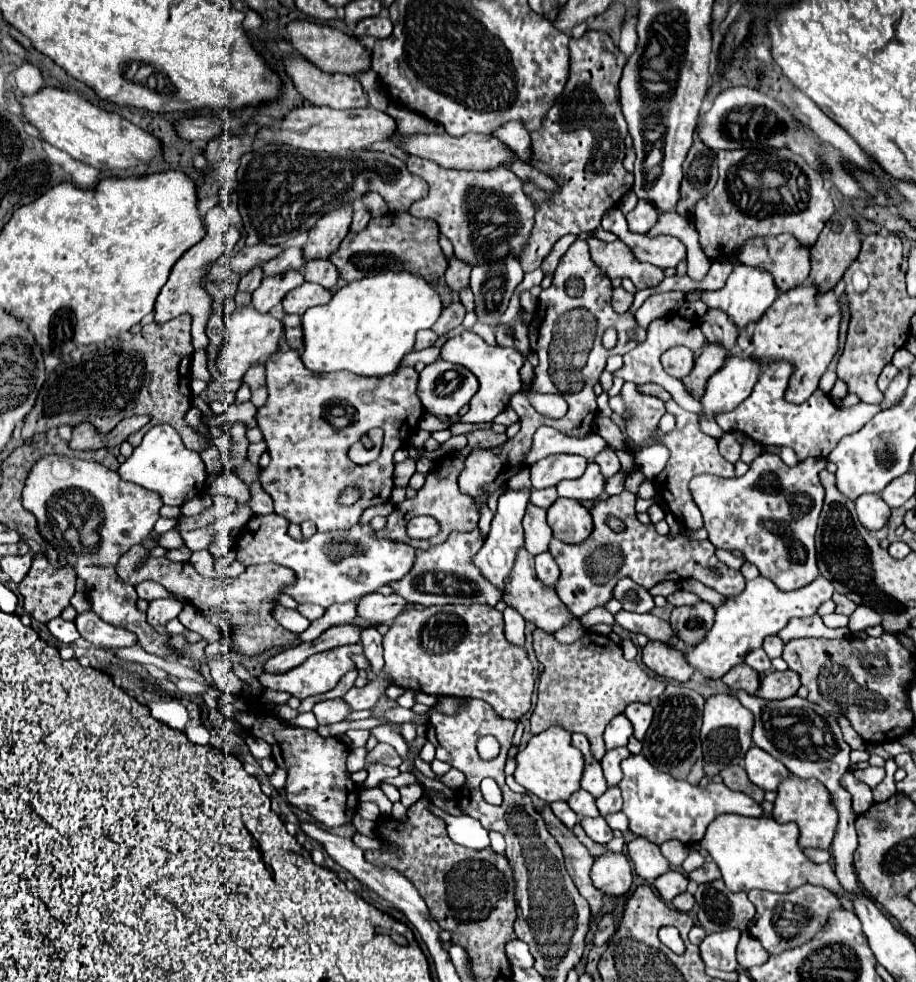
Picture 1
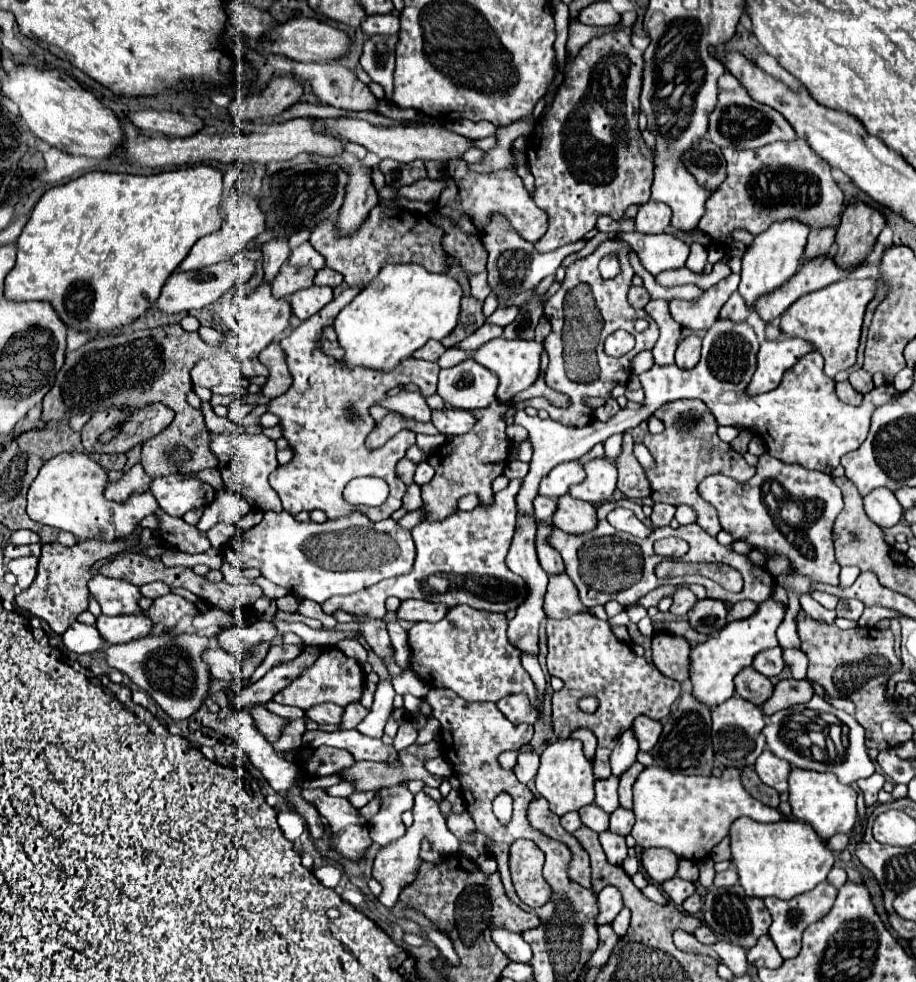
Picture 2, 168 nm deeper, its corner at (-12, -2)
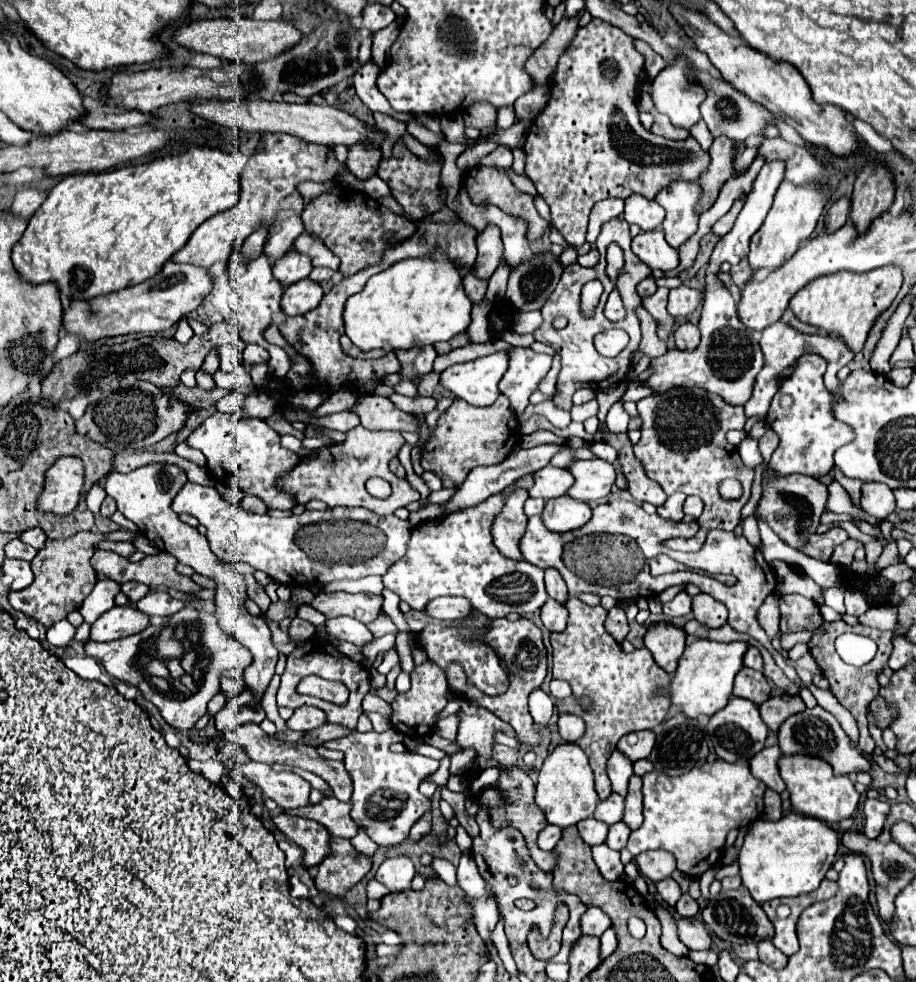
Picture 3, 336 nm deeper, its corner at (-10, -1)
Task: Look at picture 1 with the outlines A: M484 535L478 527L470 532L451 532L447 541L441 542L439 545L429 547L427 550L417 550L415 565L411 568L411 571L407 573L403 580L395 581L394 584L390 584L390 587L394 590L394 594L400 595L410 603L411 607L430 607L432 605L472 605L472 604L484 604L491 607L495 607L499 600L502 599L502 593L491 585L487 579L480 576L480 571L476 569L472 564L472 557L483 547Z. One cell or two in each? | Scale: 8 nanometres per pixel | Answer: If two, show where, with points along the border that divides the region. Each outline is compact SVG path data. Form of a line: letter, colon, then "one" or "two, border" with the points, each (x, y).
A: one

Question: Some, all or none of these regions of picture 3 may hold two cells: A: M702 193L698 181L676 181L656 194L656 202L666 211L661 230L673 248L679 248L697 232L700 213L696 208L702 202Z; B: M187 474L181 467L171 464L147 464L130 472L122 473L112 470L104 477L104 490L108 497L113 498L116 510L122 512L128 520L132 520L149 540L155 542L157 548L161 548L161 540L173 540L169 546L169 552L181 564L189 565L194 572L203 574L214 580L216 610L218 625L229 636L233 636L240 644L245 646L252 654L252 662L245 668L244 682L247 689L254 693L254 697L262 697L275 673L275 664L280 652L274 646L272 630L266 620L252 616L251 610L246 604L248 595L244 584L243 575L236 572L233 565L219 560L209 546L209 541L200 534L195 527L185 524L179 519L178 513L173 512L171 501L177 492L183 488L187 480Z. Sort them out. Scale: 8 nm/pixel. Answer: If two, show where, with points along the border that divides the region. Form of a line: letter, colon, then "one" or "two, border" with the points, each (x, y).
A: one
B: one

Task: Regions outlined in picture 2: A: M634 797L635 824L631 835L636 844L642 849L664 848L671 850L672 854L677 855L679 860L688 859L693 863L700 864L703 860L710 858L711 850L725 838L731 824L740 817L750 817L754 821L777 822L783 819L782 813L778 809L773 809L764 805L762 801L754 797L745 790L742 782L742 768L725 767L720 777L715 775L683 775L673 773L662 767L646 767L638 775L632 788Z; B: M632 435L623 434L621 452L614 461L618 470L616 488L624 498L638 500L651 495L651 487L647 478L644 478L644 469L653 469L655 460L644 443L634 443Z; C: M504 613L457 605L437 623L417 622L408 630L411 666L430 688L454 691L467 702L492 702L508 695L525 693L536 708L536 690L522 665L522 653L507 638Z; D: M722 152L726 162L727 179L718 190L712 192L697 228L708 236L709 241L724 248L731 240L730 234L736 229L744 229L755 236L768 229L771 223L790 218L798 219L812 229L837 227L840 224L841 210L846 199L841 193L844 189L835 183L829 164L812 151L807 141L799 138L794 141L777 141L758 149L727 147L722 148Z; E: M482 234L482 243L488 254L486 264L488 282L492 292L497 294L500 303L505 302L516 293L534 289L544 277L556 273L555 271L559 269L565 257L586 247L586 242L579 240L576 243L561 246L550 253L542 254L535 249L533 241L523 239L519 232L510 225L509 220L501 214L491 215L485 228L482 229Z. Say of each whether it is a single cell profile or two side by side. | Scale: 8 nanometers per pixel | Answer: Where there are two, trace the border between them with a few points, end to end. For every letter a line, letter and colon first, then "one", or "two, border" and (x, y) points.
A: one
B: two, border (634, 443), (632, 454), (644, 468)
C: one
D: one
E: one

